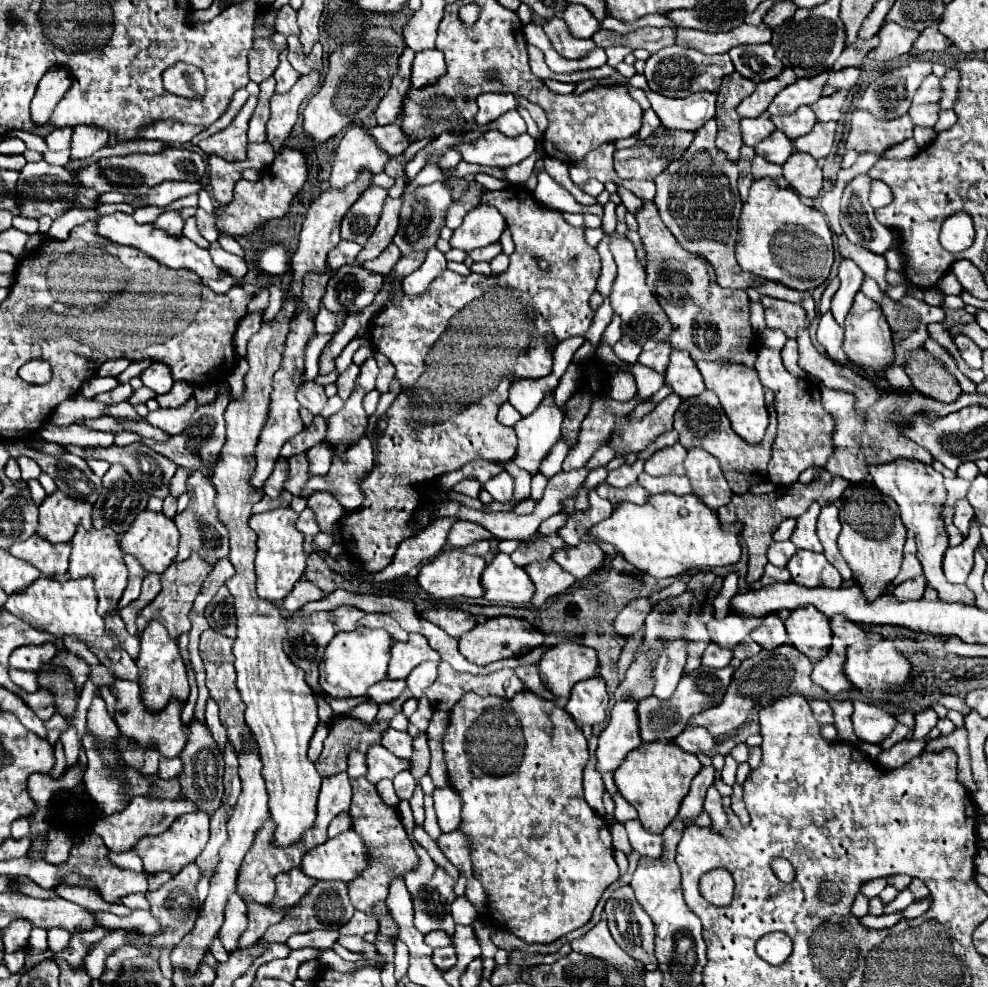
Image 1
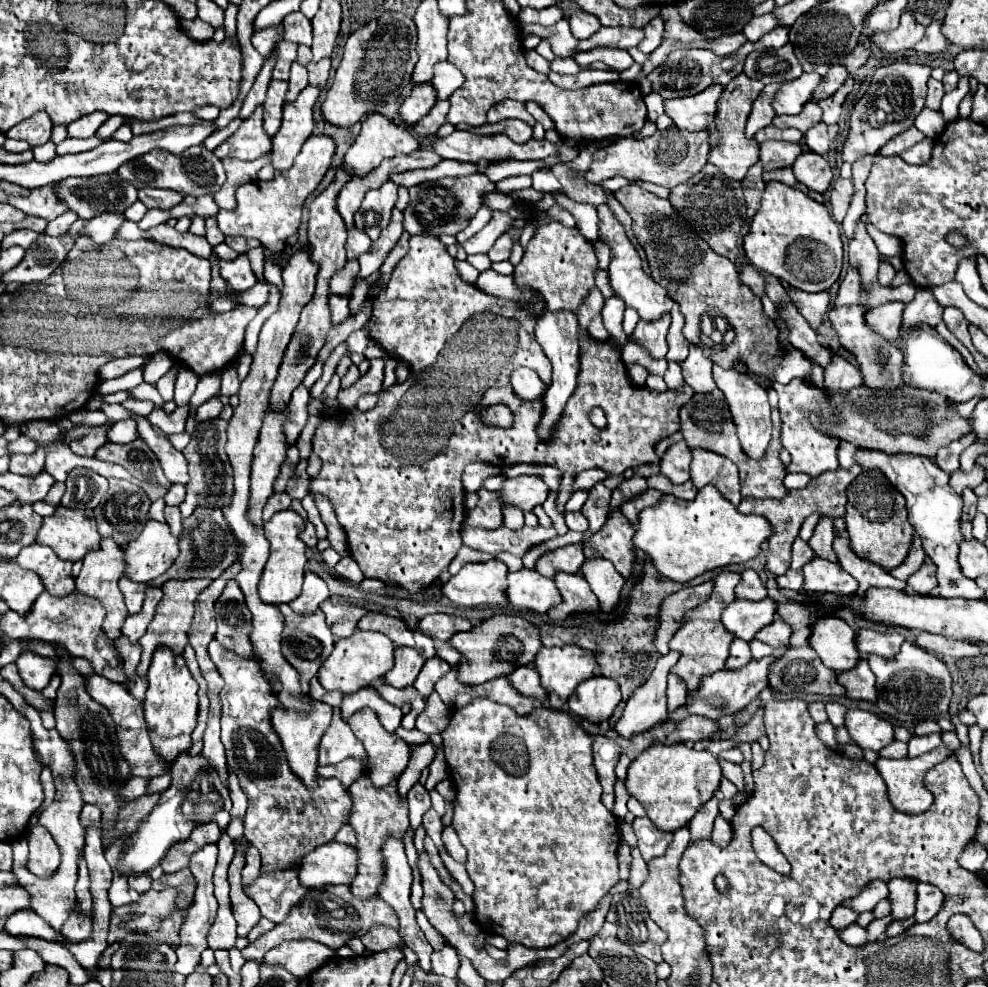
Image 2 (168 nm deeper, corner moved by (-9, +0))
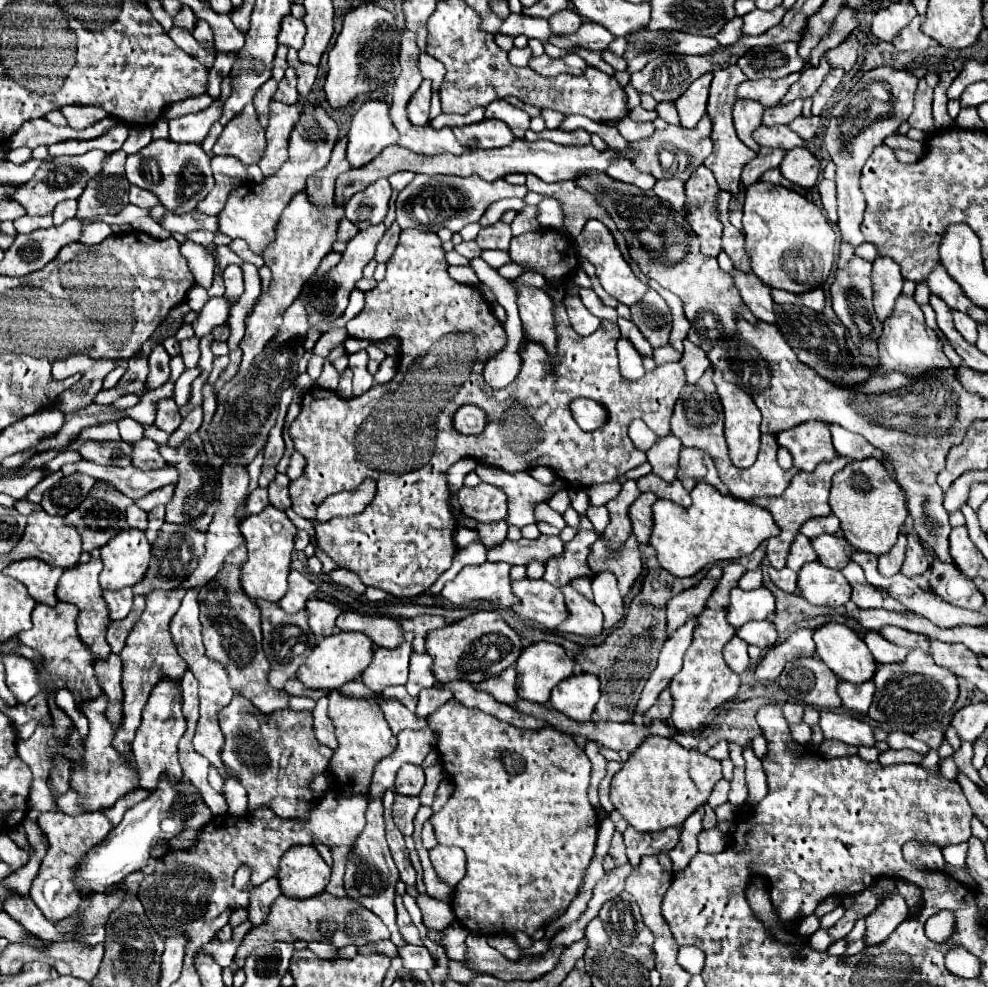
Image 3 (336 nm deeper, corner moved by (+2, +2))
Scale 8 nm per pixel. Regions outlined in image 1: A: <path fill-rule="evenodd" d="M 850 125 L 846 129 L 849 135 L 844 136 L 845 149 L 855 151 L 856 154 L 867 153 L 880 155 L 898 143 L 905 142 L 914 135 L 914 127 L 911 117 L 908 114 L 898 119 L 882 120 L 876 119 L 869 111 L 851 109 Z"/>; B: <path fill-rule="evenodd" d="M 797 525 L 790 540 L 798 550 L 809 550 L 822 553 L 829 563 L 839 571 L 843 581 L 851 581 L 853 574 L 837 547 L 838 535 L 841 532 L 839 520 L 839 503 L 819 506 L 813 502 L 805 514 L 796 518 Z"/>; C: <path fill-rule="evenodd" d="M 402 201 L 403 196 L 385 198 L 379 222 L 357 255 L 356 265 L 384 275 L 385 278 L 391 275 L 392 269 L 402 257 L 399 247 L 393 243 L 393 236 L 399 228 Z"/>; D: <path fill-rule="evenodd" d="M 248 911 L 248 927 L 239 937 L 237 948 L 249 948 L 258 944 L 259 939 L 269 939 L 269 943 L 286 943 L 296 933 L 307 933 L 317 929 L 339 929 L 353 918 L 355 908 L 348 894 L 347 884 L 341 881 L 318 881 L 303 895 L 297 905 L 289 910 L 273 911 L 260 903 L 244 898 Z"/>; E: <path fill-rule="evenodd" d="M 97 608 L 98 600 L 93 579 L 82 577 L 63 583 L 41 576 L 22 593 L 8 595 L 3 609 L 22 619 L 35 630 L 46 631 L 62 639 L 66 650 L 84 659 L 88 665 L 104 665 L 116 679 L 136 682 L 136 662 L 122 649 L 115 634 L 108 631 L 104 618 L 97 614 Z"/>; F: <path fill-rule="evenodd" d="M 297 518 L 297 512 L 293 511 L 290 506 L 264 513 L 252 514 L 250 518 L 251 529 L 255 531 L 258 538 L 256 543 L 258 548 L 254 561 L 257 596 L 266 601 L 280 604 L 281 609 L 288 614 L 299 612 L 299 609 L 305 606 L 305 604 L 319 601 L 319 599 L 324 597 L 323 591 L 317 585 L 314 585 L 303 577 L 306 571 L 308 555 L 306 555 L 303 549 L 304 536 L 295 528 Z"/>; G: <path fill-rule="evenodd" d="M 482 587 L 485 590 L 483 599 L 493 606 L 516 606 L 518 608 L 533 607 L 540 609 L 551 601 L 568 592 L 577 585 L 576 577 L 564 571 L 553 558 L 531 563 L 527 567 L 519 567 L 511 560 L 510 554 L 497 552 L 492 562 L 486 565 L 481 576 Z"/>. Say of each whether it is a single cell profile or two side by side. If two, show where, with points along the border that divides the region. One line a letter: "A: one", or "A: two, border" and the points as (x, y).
A: one
B: two, border (822, 506), (816, 520), (815, 531), (823, 551)
C: two, border (392, 242), (378, 255), (371, 260), (367, 260), (362, 265)
D: two, border (284, 912), (282, 917), (272, 924), (263, 933), (261, 938)
E: two, border (62, 640), (68, 635), (79, 638), (98, 658), (100, 663)
F: two, border (303, 577), (285, 595), (280, 604)
G: two, border (524, 568), (523, 570), (535, 588), (530, 600), (531, 606)

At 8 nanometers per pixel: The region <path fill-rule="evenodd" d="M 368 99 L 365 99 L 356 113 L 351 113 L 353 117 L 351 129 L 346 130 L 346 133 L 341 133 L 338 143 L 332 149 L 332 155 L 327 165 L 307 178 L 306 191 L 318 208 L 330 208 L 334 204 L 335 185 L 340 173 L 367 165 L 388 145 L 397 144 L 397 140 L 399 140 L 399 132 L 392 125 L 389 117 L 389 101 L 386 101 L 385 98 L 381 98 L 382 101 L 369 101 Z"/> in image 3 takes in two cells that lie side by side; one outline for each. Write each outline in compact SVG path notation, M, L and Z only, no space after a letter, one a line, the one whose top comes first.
M381 98L382 101L368 99L356 113L351 113L351 129L346 130L346 156L351 168L367 165L388 145L397 144L399 140L399 132L389 117L389 101L385 98Z
M343 132L338 143L335 144L335 148L332 149L332 155L327 165L307 178L306 191L318 208L330 208L334 204L337 177L340 173L352 169L346 156L347 145L348 136Z

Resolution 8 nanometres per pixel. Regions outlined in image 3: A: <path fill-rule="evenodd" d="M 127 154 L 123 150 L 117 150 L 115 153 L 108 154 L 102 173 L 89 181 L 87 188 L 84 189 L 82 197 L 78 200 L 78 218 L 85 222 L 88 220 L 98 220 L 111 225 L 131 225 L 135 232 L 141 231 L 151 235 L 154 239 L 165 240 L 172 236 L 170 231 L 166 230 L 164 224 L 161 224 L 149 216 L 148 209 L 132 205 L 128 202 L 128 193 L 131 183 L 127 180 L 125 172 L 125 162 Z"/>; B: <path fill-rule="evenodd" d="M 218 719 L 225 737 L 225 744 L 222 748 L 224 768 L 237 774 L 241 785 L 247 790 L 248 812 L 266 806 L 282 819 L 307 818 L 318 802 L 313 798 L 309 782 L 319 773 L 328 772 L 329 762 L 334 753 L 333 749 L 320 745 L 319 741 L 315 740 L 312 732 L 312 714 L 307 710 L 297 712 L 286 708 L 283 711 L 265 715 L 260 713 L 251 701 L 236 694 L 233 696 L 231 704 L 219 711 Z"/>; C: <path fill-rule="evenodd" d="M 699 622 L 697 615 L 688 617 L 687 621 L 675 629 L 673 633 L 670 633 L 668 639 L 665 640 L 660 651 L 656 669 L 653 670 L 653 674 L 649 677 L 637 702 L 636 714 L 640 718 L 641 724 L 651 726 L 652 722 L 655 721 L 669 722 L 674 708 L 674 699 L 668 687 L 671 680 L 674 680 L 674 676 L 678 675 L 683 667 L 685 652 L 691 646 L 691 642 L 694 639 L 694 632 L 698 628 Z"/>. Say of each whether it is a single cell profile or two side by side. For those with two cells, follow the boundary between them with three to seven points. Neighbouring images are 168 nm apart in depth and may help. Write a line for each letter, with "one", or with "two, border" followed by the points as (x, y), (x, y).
A: two, border (128, 203), (115, 214), (100, 214), (95, 219)
B: one
C: two, border (667, 689), (657, 697), (640, 717)

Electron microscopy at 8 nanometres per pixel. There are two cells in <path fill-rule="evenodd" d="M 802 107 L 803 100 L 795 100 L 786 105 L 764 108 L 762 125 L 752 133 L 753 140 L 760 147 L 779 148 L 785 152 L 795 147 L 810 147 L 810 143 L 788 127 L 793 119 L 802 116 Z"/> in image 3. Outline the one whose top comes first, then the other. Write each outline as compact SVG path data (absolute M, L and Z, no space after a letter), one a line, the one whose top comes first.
M795 100L789 104L777 104L774 107L764 108L762 125L789 125L793 119L802 116L803 100Z
M760 125L752 136L760 147L779 148L785 152L795 147L810 147L810 143L801 139L787 125L773 125L772 127Z

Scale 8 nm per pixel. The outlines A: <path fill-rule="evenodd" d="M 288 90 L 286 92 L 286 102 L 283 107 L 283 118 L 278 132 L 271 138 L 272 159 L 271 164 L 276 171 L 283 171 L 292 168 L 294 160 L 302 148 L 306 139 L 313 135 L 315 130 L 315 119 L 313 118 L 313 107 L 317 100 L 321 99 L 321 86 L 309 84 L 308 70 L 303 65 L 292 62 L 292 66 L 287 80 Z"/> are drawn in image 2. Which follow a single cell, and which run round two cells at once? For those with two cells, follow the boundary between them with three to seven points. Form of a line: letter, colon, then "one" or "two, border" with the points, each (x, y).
A: two, border (309, 84), (296, 98), (286, 102)

